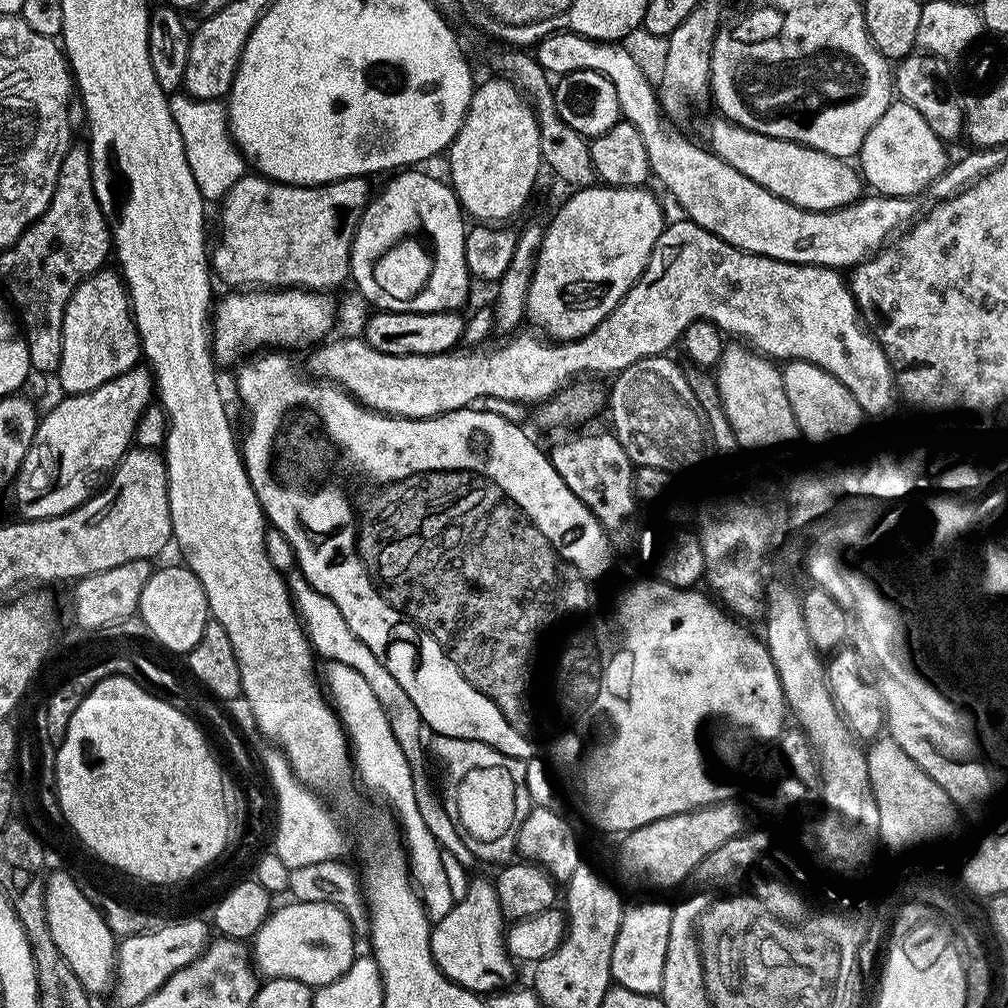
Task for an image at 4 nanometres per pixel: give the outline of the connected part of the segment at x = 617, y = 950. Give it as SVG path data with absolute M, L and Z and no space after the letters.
M644 900L625 907L612 955L612 979L619 987L643 996L659 993L666 966L666 946L670 942L672 910L673 905L664 900Z

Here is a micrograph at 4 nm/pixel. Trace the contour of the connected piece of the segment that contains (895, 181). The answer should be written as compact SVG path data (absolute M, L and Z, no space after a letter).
M893 102L889 104L886 114L882 114L882 118L870 126L870 134L866 134L858 153L858 168L863 183L873 193L914 198L923 188L924 191L929 189L948 169L950 157L944 148L947 148L945 141L934 134L914 106L905 102Z

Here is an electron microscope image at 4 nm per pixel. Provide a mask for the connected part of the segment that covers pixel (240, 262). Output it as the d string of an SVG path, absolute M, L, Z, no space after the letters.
M245 174L234 186L224 195L220 208L220 241L216 248L210 252L210 268L215 279L220 280L232 290L279 290L282 288L307 288L313 292L328 292L336 288L345 279L349 279L349 264L351 262L352 239L355 237L356 225L364 208L369 204L374 188L368 185L369 181L362 176L348 176L345 180L335 180L329 184L283 184L277 180L270 180L259 174Z

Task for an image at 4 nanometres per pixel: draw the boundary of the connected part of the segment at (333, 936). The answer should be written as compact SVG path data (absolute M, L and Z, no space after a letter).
M295 901L280 909L269 911L264 924L256 932L250 944L250 955L254 967L261 977L294 978L298 982L311 984L313 989L335 982L340 976L353 971L352 959L356 956L356 936L347 914L338 905L326 902Z

